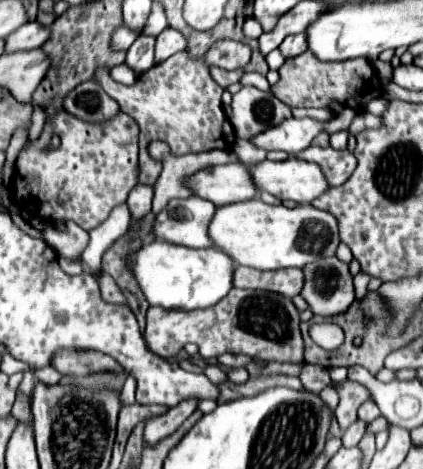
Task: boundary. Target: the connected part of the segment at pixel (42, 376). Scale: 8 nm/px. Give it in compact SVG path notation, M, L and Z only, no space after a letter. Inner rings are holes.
M46 366L36 370L36 378L44 384L58 384L62 380L62 374L58 370L52 370L52 366Z

